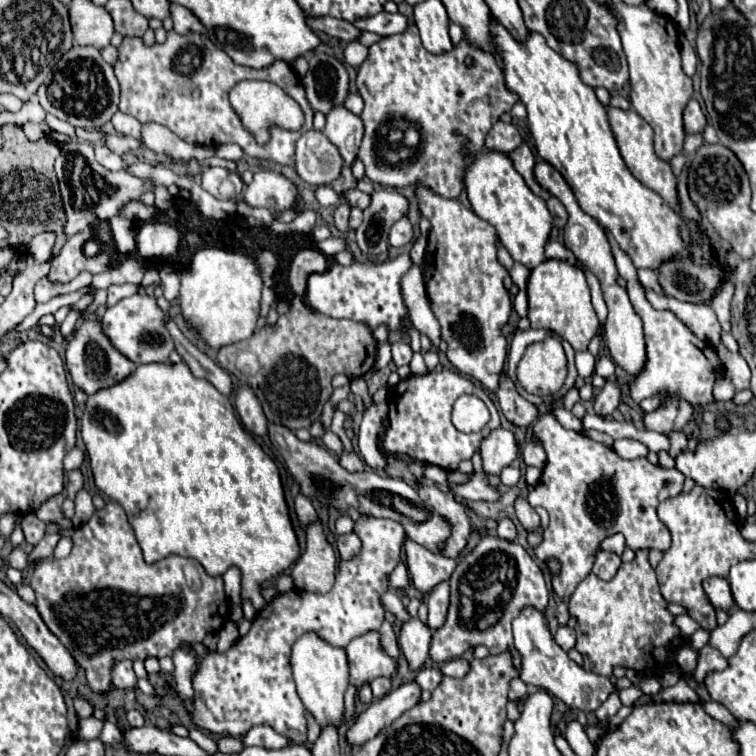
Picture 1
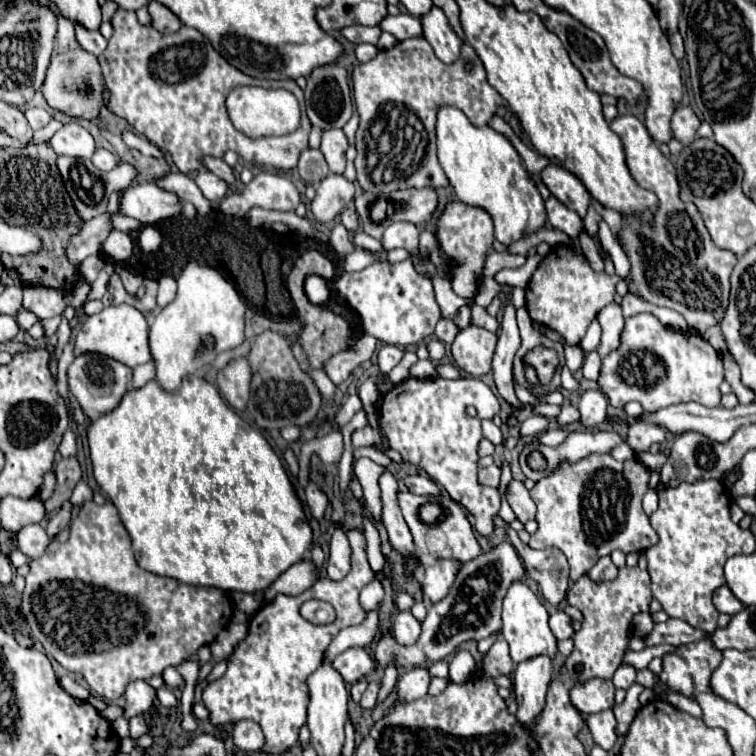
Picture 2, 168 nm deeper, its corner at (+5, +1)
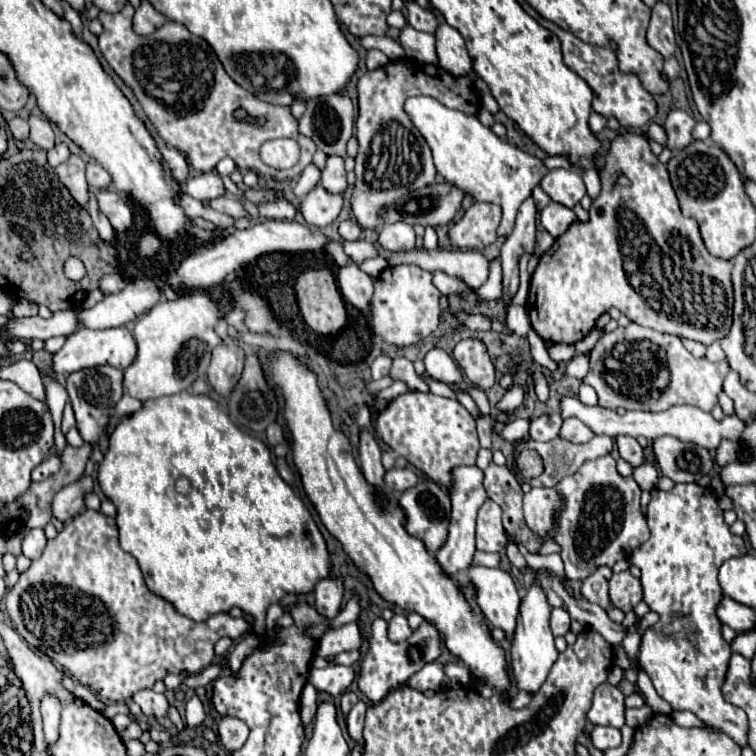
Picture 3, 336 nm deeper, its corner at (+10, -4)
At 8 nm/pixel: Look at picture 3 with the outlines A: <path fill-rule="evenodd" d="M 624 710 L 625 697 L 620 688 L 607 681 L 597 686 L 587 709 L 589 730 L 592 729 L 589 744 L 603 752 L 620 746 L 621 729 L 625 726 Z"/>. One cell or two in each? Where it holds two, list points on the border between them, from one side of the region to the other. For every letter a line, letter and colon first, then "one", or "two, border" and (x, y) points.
A: two, border (590, 726), (593, 724), (612, 725), (620, 729)

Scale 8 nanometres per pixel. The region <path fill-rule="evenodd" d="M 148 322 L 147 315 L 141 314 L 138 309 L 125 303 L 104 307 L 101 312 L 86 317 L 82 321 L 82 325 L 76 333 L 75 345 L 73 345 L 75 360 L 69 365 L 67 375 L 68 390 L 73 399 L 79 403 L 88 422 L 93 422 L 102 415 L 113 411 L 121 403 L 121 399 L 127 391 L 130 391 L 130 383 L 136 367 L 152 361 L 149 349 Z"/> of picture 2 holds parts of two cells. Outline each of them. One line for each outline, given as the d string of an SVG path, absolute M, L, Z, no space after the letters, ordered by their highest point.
M122 303L118 306L102 308L101 312L86 317L82 321L75 337L75 357L85 353L98 353L124 363L127 367L135 370L141 364L152 361L149 349L149 319L147 315L141 314L138 309L131 305Z
M85 353L75 357L68 369L68 390L73 399L79 403L88 422L93 422L102 415L110 413L121 403L121 399L127 391L130 391L134 371L124 363L98 353Z

